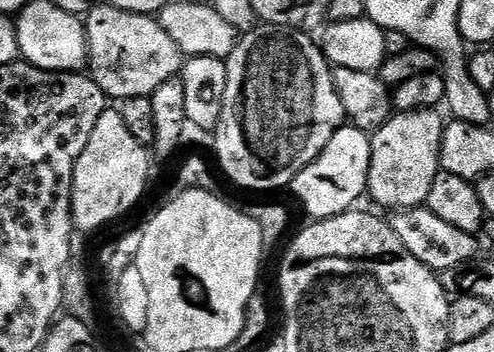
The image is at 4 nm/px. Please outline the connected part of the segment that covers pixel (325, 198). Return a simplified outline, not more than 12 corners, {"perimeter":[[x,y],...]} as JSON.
{"perimeter":[[342,124],[293,176],[291,192],[320,219],[366,192],[369,143]]}

